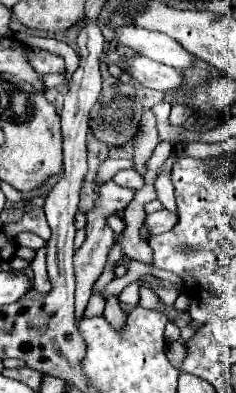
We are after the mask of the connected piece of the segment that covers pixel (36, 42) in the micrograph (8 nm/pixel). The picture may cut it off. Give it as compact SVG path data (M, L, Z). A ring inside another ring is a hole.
M24 31L16 33L16 39L21 43L30 43L32 47L39 47L44 49L44 51L60 55L66 61L66 70L70 71L70 73L74 73L76 67L78 67L76 51L70 45L64 43L64 41L58 41L54 37L36 37L36 35L30 35L30 33L24 33Z

